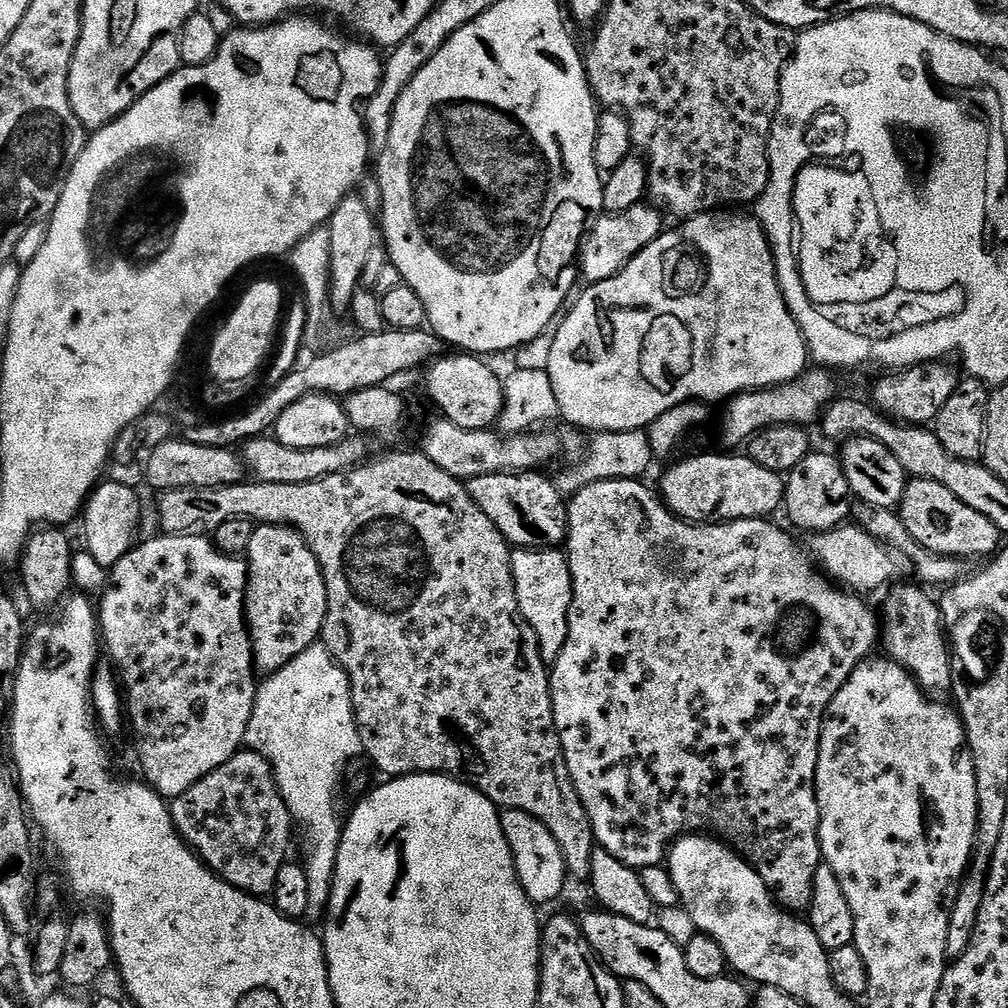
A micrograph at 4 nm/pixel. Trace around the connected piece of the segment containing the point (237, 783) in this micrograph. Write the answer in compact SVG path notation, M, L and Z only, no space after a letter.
M251 750L235 752L230 759L222 762L218 770L206 774L186 794L171 801L172 821L184 843L200 857L210 871L221 876L230 886L241 888L251 896L271 897L278 870L289 859L288 843L294 840L294 821L282 794L276 785L272 768L262 754Z

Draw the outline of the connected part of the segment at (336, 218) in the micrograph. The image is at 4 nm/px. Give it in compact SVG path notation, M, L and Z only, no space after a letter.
M359 194L347 196L334 210L327 222L330 234L330 282L328 283L328 299L333 309L347 310L354 294L362 287L360 280L368 268L368 259L372 256L372 247L378 244L378 220L366 210L366 202Z

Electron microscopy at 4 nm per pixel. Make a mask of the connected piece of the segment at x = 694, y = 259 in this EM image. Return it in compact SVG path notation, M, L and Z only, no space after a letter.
M717 210L704 212L700 216L687 217L677 228L669 227L660 233L660 237L650 246L642 249L618 274L606 278L602 282L585 287L580 297L575 297L576 305L567 309L566 315L559 321L555 329L556 337L552 340L552 349L548 352L546 371L550 378L550 386L554 386L554 398L560 407L560 416L568 419L576 428L589 428L589 433L601 432L639 432L647 429L666 410L674 410L674 406L689 402L705 402L704 400L720 400L727 402L733 396L744 392L756 392L760 388L773 388L803 376L810 364L808 344L795 316L788 313L784 295L776 273L776 259L768 241L764 227L755 215L739 216L736 210Z

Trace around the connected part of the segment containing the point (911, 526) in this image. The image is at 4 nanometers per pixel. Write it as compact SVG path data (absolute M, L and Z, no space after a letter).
M909 479L906 490L902 494L902 502L898 509L898 515L906 530L926 550L937 552L943 556L988 556L1001 547L1002 533L996 529L990 518L978 514L971 506L966 506L962 498L954 498L946 486L929 480Z

